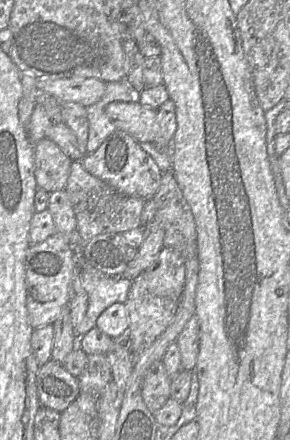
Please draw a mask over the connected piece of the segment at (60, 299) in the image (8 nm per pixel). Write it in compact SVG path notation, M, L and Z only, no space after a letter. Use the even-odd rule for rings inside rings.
M54 233L43 242L31 244L25 259L26 308L33 329L56 321L69 302L74 273L74 250L61 234Z

